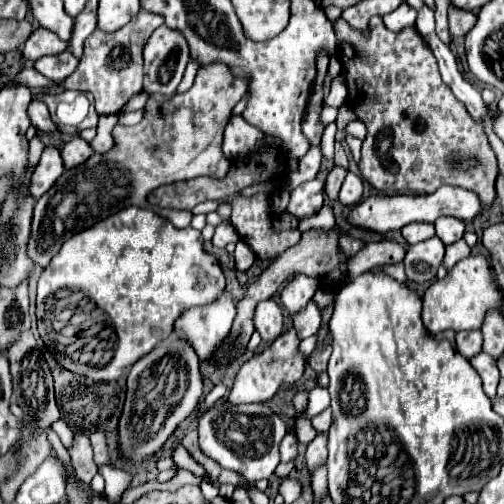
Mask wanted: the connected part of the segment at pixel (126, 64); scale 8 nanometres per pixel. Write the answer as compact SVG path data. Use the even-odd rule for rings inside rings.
M139 10L139 14L121 30L107 34L101 30L95 30L85 40L85 50L79 60L77 70L61 84L63 88L71 90L83 90L91 92L95 98L95 110L99 114L117 114L121 106L143 88L143 46L151 32L163 24L163 18L159 14Z

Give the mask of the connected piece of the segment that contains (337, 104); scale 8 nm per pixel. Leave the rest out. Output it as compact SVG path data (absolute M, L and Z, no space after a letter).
M333 78L331 86L329 86L329 94L323 100L323 108L341 108L345 104L347 98L347 88L343 84L341 78Z

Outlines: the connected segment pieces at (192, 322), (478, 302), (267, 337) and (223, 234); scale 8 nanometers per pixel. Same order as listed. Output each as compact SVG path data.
M225 292L217 302L187 310L177 320L175 336L189 340L197 356L205 362L213 358L213 352L221 346L221 340L229 336L235 318L235 304Z
M471 254L457 262L443 280L437 280L423 294L423 324L429 334L439 334L443 330L477 330L483 324L483 316L489 308L501 308L503 296L493 282L489 264L481 254Z
M265 300L257 306L255 310L255 328L261 334L263 342L271 344L273 340L277 340L277 336L281 336L281 332L285 330L283 326L283 314L281 308L275 300Z
M227 222L219 224L217 230L215 230L215 236L213 236L213 246L217 248L225 248L231 240L237 240L237 232L233 226L229 226Z

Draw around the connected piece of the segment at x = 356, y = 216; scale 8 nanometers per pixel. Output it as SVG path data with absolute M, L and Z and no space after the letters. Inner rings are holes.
M441 186L433 194L395 194L395 196L369 196L363 202L355 204L349 214L347 222L355 228L363 228L367 232L379 232L387 234L391 230L401 230L409 222L435 222L439 216L453 216L459 220L471 220L473 216L481 214L481 204L479 198L465 190L465 188L455 188L455 186Z

